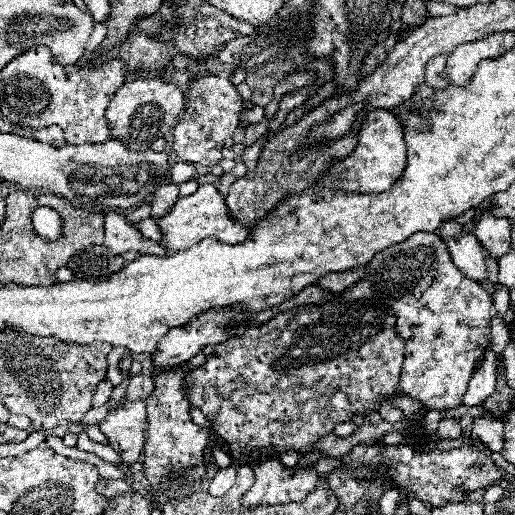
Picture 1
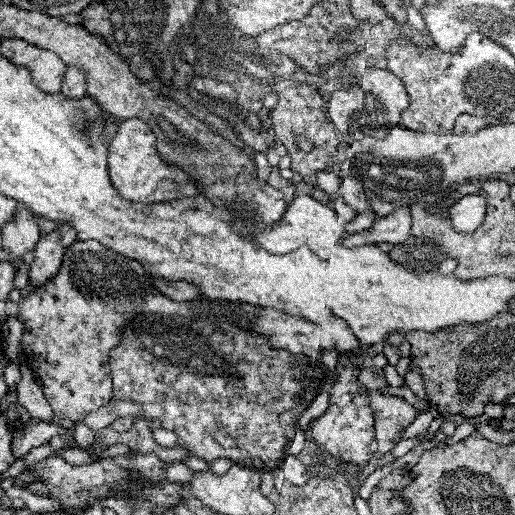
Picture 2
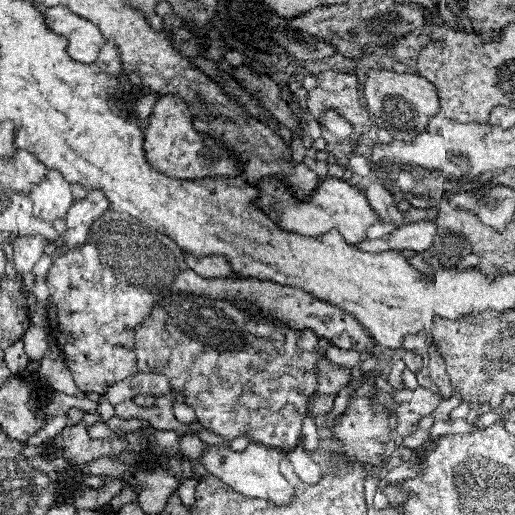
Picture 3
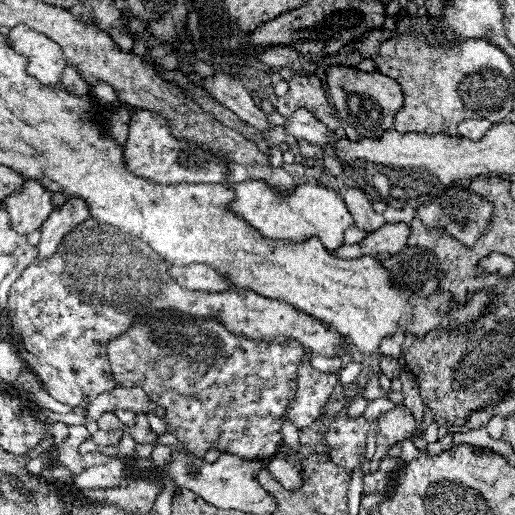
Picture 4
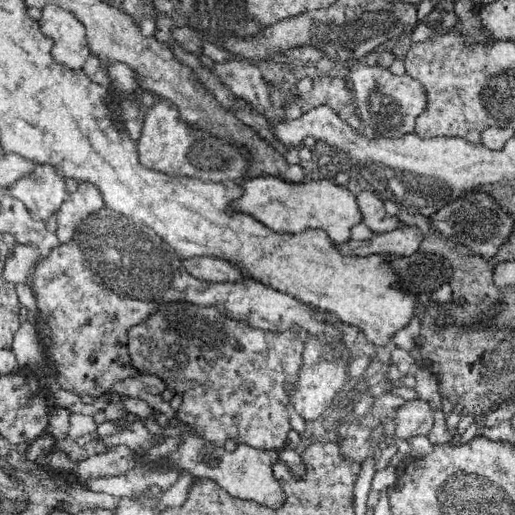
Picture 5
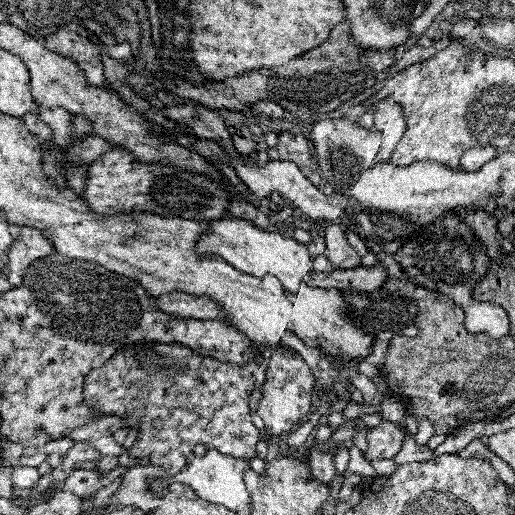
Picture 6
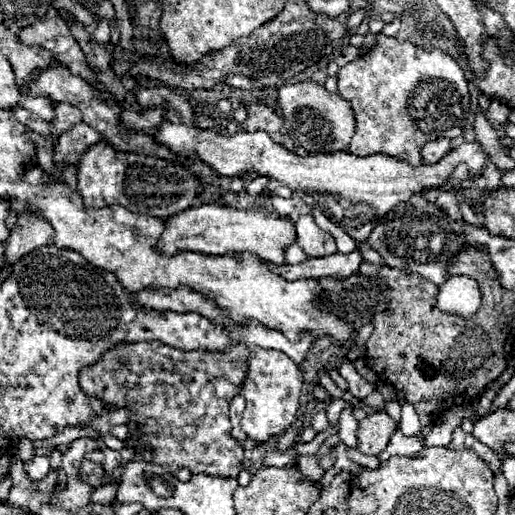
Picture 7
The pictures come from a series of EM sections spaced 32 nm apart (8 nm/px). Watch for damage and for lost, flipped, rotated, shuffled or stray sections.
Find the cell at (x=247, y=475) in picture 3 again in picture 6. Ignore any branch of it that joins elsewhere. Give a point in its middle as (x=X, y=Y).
(x=219, y=478)

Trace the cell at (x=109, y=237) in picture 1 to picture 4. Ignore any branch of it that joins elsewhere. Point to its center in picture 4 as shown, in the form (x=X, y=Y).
(x=391, y=239)

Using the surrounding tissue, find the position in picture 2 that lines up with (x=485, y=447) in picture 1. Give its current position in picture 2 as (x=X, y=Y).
(x=27, y=457)

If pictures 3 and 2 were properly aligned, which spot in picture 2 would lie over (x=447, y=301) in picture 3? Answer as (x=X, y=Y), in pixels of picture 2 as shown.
(x=422, y=311)

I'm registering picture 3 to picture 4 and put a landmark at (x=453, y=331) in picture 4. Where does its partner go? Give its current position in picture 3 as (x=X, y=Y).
(x=485, y=312)

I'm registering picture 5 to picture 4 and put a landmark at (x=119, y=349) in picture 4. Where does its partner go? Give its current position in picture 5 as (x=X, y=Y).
(x=137, y=336)

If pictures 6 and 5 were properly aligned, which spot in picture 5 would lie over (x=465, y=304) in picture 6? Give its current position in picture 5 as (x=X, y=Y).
(x=493, y=264)

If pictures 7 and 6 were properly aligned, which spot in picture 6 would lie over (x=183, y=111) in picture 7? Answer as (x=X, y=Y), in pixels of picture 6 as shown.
(x=215, y=127)

